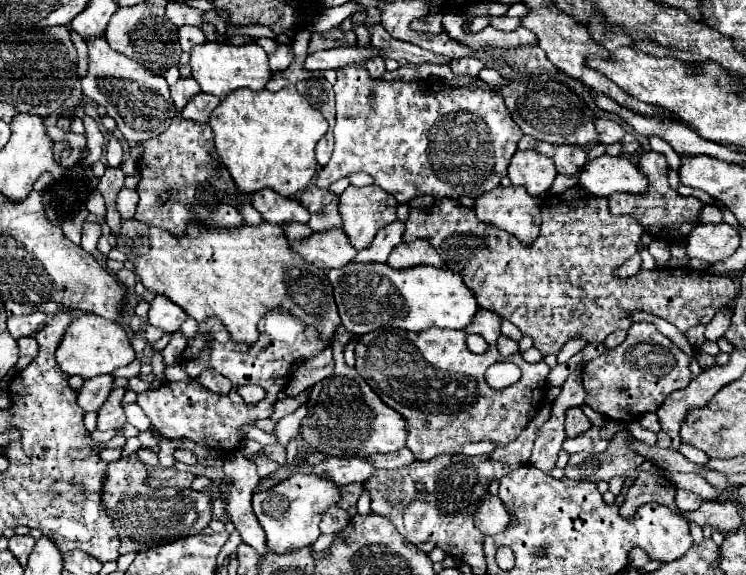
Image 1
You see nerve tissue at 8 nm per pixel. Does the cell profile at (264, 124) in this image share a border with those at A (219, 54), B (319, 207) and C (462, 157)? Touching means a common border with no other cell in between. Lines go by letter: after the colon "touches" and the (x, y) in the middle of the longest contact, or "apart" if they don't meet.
A: touches (241, 88)
B: touches (304, 189)
C: touches (315, 174)

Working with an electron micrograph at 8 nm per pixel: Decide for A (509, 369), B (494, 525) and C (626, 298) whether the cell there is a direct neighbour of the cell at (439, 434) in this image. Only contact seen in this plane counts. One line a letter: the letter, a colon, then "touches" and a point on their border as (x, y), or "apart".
A: touches (509, 384)
B: apart
C: touches (490, 310)

